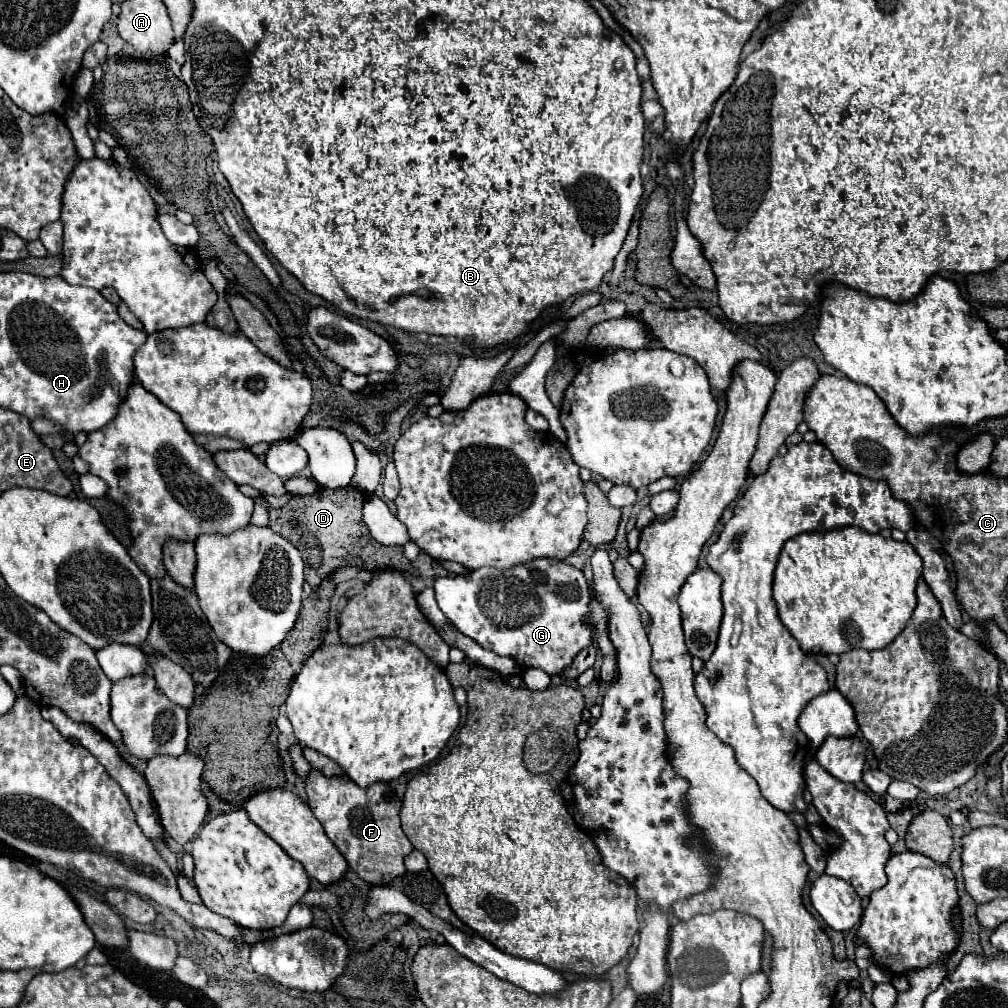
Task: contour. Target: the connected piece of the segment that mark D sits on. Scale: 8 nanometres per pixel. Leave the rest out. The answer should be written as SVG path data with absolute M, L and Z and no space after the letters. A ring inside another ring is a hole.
M352 486L330 490L320 488L312 496L292 496L292 500L284 508L270 508L270 528L290 540L302 554L306 564L304 576L312 588L318 588L324 578L336 572L342 566L356 566L360 570L400 570L418 576L418 570L404 556L402 546L382 546L378 544L366 530L362 522L362 504L364 494ZM296 518L300 522L298 528L290 524Z

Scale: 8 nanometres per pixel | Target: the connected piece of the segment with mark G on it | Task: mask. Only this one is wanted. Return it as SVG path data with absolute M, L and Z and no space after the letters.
M540 558L510 570L478 568L466 576L436 578L434 592L438 606L462 634L470 636L486 650L514 658L524 668L540 668L550 676L560 674L566 666L572 664L574 656L582 648L592 644L592 632L582 624L582 616L588 614L590 600L586 578L582 570L566 564L564 560Z

